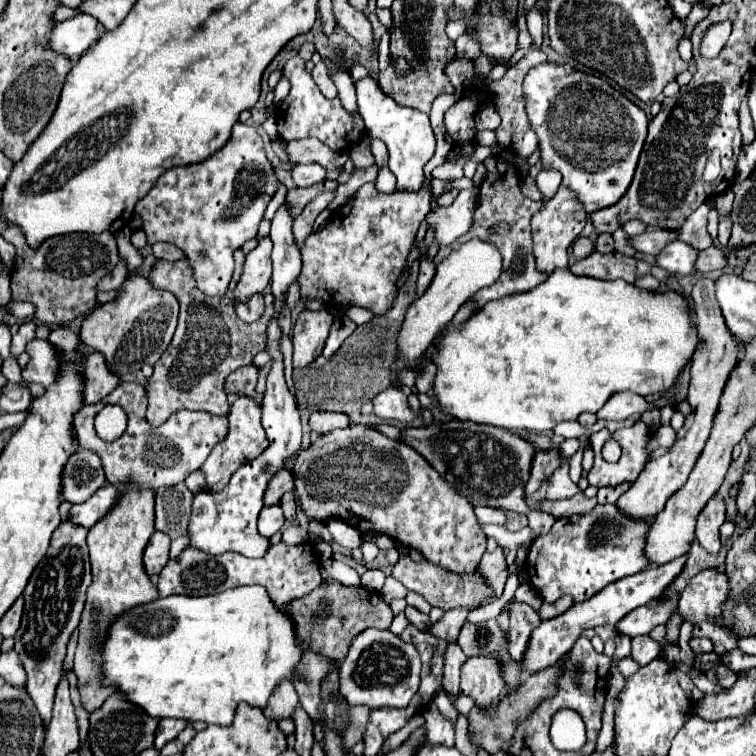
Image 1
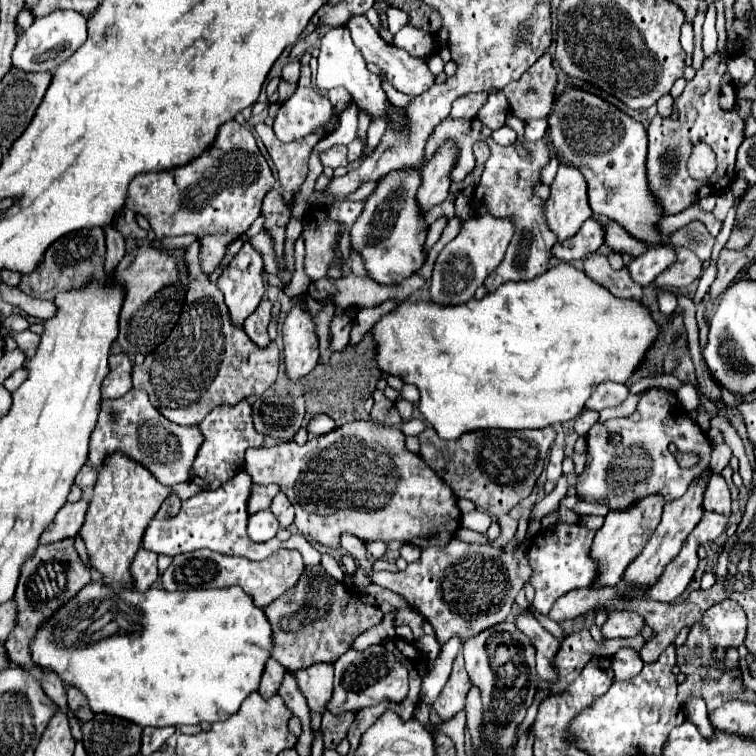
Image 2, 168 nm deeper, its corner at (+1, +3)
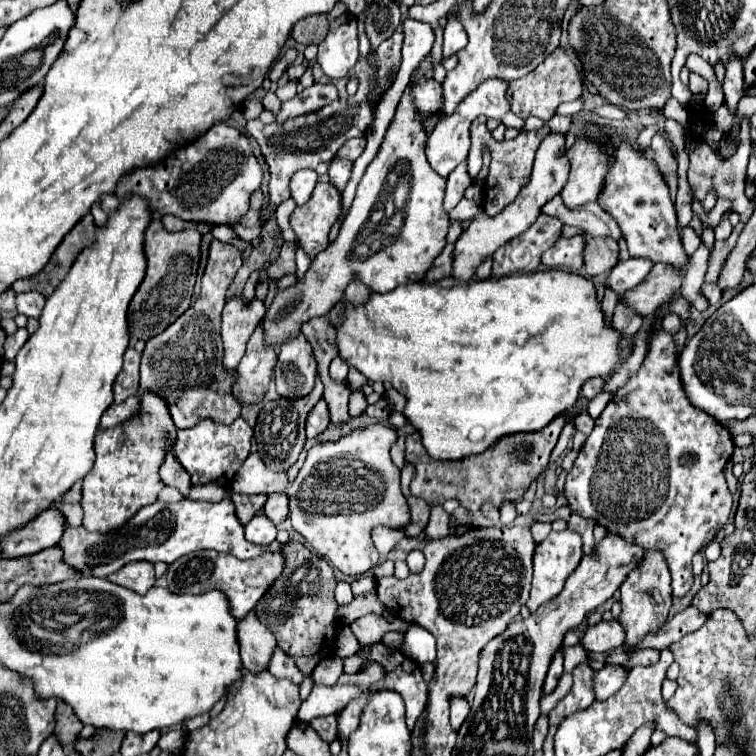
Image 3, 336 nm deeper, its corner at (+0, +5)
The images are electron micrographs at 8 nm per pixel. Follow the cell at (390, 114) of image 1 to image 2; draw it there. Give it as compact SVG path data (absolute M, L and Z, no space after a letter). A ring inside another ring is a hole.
M346 26L330 28L330 32L322 38L322 48L320 48L320 56L318 56L318 76L316 76L316 84L322 90L332 90L332 88L338 88L338 86L346 88L354 96L354 102L362 110L366 110L372 118L382 116L382 112L388 112L390 122L396 122L396 124L402 124L404 122L402 110L400 108L394 108L386 100L386 94L384 94L384 90L380 86L380 78L376 74L368 72L366 62L362 58L362 52L358 52L358 48L354 46L354 42L350 38L350 32L346 32Z

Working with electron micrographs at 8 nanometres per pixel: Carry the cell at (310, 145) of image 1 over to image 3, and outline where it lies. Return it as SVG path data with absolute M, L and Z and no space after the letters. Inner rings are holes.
M351 138L337 150L337 158L347 158L355 162L363 150L365 150L365 138Z

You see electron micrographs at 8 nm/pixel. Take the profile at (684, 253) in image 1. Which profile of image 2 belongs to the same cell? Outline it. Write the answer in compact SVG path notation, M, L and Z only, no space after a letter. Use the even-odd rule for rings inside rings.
M668 244L664 248L652 248L646 250L644 254L636 256L630 264L628 264L628 272L630 278L640 284L640 286L648 286L654 282L654 278L664 272L672 262L676 260L674 248Z

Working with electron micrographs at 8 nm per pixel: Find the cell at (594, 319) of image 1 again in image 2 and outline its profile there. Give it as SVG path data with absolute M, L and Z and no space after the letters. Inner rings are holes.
M562 262L548 272L540 274L534 280L524 280L524 282L508 282L502 284L496 292L488 292L482 300L468 300L466 304L436 304L430 300L416 300L416 302L398 302L392 312L382 316L370 330L372 340L376 344L376 364L378 370L384 374L392 374L402 378L406 384L414 384L420 390L420 402L418 410L424 416L426 422L432 424L432 428L438 432L442 440L458 440L466 432L474 432L478 428L502 428L502 430L524 430L524 428L544 428L556 422L568 422L576 418L594 388L600 382L612 380L612 382L626 382L632 372L638 368L638 364L644 358L644 352L648 346L658 338L660 330L658 324L652 320L650 312L636 300L622 300L612 296L606 288L602 288L598 282L590 280L582 270Z

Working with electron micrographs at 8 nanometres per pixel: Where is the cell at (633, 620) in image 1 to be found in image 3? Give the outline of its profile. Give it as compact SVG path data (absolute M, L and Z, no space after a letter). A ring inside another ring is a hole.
M601 620L597 626L587 628L587 632L581 638L581 646L589 652L607 652L611 648L617 648L625 642L625 628L619 626L619 622L613 620Z

